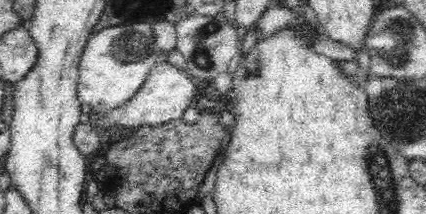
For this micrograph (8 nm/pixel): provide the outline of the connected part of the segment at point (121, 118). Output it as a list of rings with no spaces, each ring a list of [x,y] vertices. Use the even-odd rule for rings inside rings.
[[[164,57],[153,65],[145,82],[129,102],[115,107],[109,114],[93,120],[95,130],[100,135],[106,134],[106,129],[127,128],[133,131],[141,126],[158,126],[162,123],[179,120],[183,117],[186,108],[197,102],[197,89],[191,81],[191,76],[185,68],[172,65]]]

